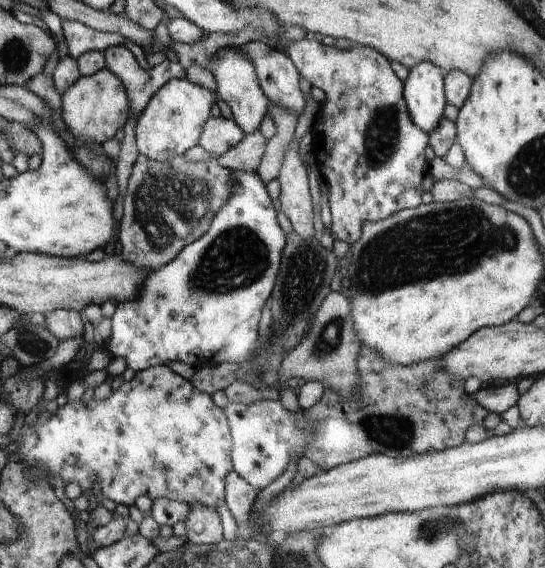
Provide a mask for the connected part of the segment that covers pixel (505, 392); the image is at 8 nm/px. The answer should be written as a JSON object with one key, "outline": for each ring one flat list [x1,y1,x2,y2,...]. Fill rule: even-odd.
{"outline":[[513,382,499,387,479,388,472,395,473,400,483,406,488,412,497,412,500,415,512,406,517,405,520,396,517,385,513,384]]}

